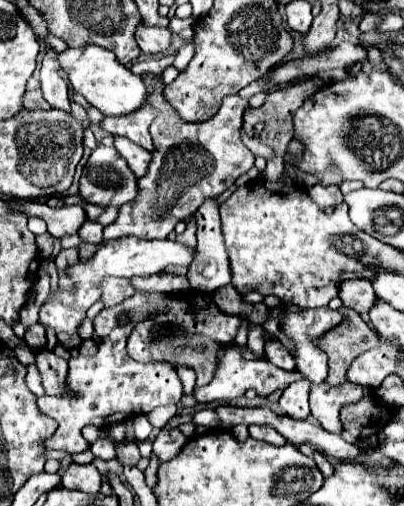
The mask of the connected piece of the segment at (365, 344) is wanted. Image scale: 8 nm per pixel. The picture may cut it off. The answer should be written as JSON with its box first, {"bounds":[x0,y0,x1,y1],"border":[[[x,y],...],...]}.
{"bounds":[318,307,378,383],"border":[[[340,307],[340,313],[344,315],[342,323],[326,331],[322,337],[318,337],[318,345],[328,355],[328,381],[338,383],[340,377],[346,373],[344,367],[350,365],[354,357],[360,353],[372,349],[372,345],[378,343],[376,333],[364,323],[364,319],[348,307]]]}

